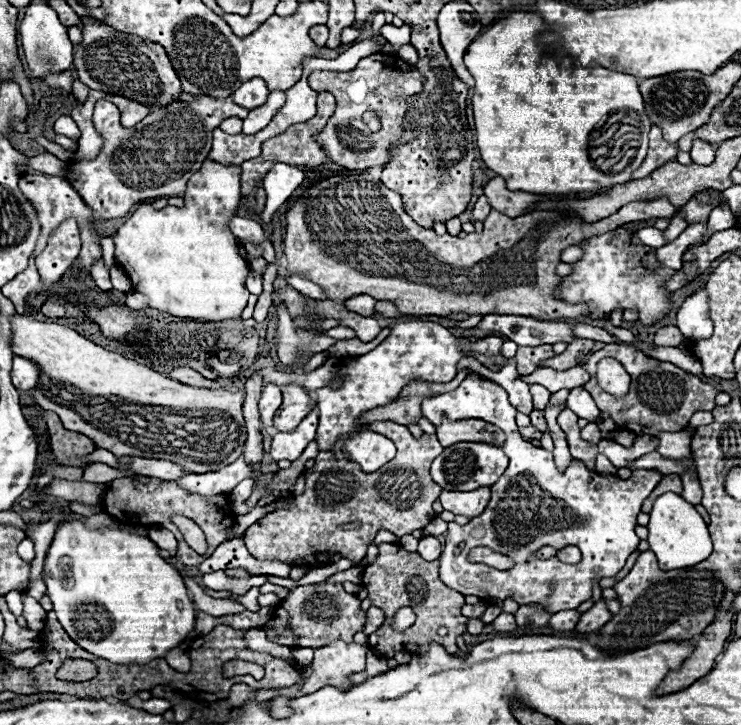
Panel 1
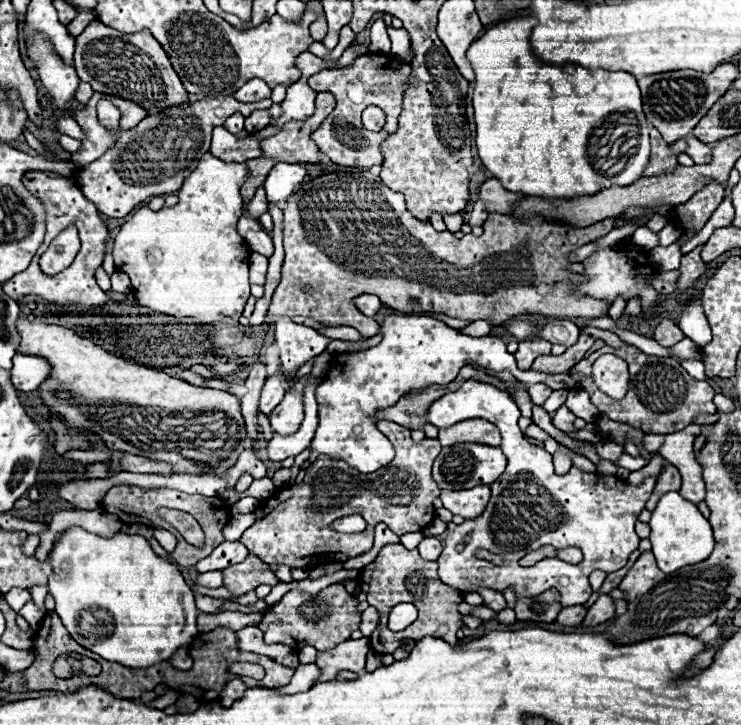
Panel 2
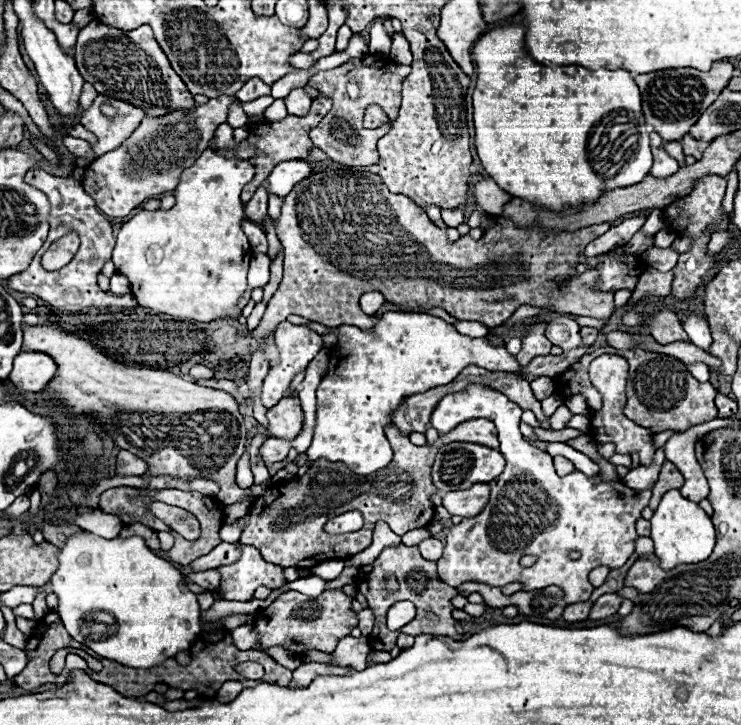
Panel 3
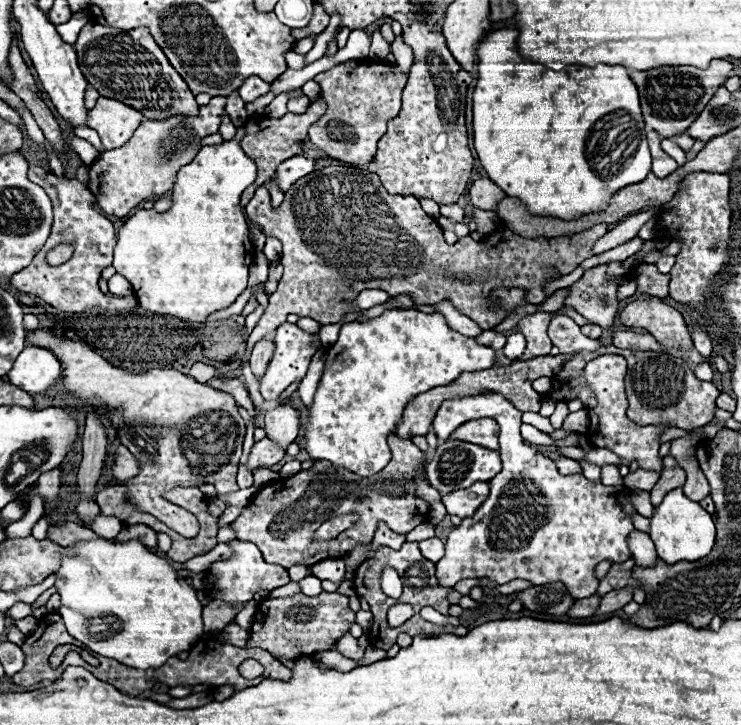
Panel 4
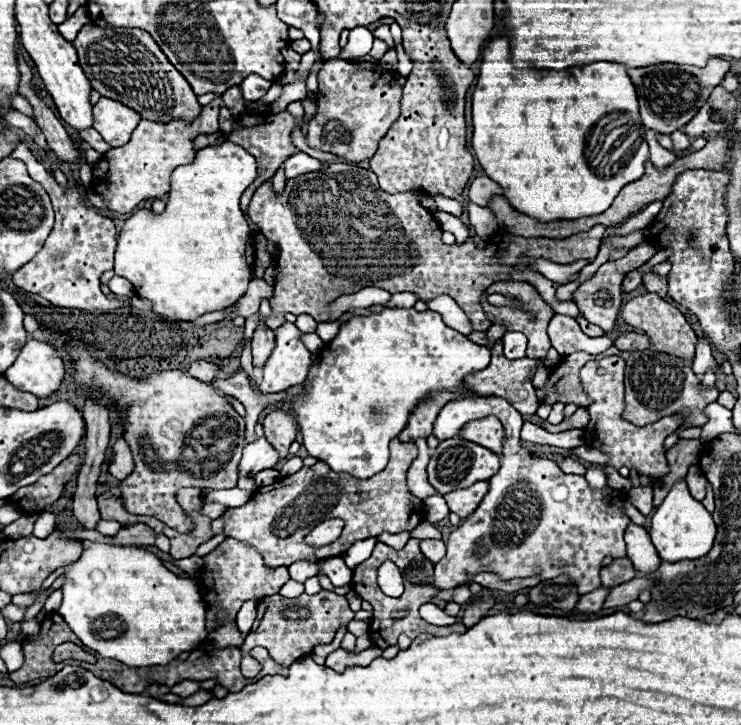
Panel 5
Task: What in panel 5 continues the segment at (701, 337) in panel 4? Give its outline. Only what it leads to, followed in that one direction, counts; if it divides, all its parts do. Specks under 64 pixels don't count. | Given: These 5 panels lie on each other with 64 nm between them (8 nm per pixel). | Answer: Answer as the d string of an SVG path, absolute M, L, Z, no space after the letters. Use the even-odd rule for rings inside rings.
M700 340L696 346L696 358L692 364L692 370L696 372L696 376L702 376L706 370L716 370L718 362L712 356L712 348L706 340Z

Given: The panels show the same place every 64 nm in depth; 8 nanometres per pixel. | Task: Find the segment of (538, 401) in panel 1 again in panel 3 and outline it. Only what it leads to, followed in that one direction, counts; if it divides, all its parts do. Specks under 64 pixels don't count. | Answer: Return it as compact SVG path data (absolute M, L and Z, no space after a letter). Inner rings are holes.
M536 378L534 382L530 382L530 386L532 386L532 392L536 394L536 398L544 400L554 384L552 384L552 378Z

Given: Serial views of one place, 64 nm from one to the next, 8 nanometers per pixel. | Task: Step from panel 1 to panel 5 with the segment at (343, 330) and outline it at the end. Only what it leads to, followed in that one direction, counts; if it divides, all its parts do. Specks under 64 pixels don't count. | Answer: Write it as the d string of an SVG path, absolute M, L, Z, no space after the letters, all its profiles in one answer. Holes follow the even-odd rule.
M382 308L382 312L374 312L374 314L368 314L368 316L352 316L350 320L342 322L340 328L338 328L338 334L334 336L334 340L330 340L324 350L320 352L320 360L316 366L310 366L308 370L308 390L304 390L300 396L294 396L294 400L290 402L290 408L292 408L292 414L296 416L296 422L298 422L298 428L300 428L300 434L304 438L304 446L308 450L310 456L326 462L334 472L340 472L340 474L352 474L356 478L370 478L378 472L382 472L382 468L388 464L388 444L392 438L396 438L412 410L422 402L426 400L430 394L438 392L438 390L450 390L450 392L462 392L464 390L464 378L470 376L472 372L480 372L484 370L486 366L490 364L490 350L486 346L478 346L474 344L472 340L468 340L464 334L452 330L450 326L446 326L440 318L438 312L432 312L432 310L424 310L424 312L416 312L414 308Z

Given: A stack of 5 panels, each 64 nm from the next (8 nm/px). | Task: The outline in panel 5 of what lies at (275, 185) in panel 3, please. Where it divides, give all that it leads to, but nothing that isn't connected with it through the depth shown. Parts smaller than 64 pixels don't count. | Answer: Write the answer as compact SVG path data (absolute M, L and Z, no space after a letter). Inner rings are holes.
M296 152L292 154L286 162L284 162L284 170L286 170L286 178L294 178L300 174L308 174L308 172L316 172L322 168L322 162L308 156L306 152Z

